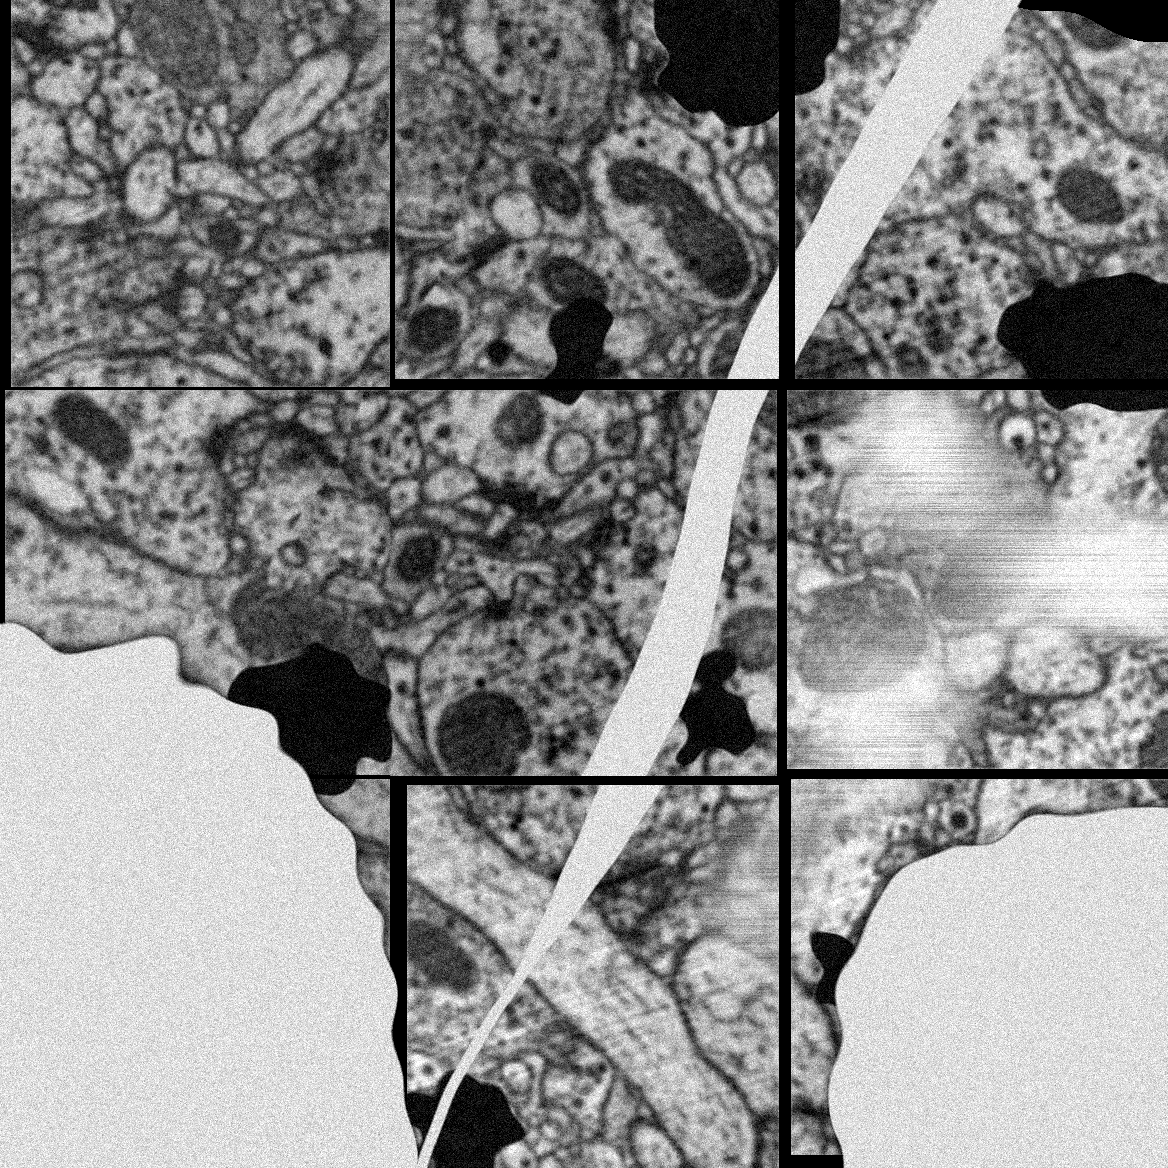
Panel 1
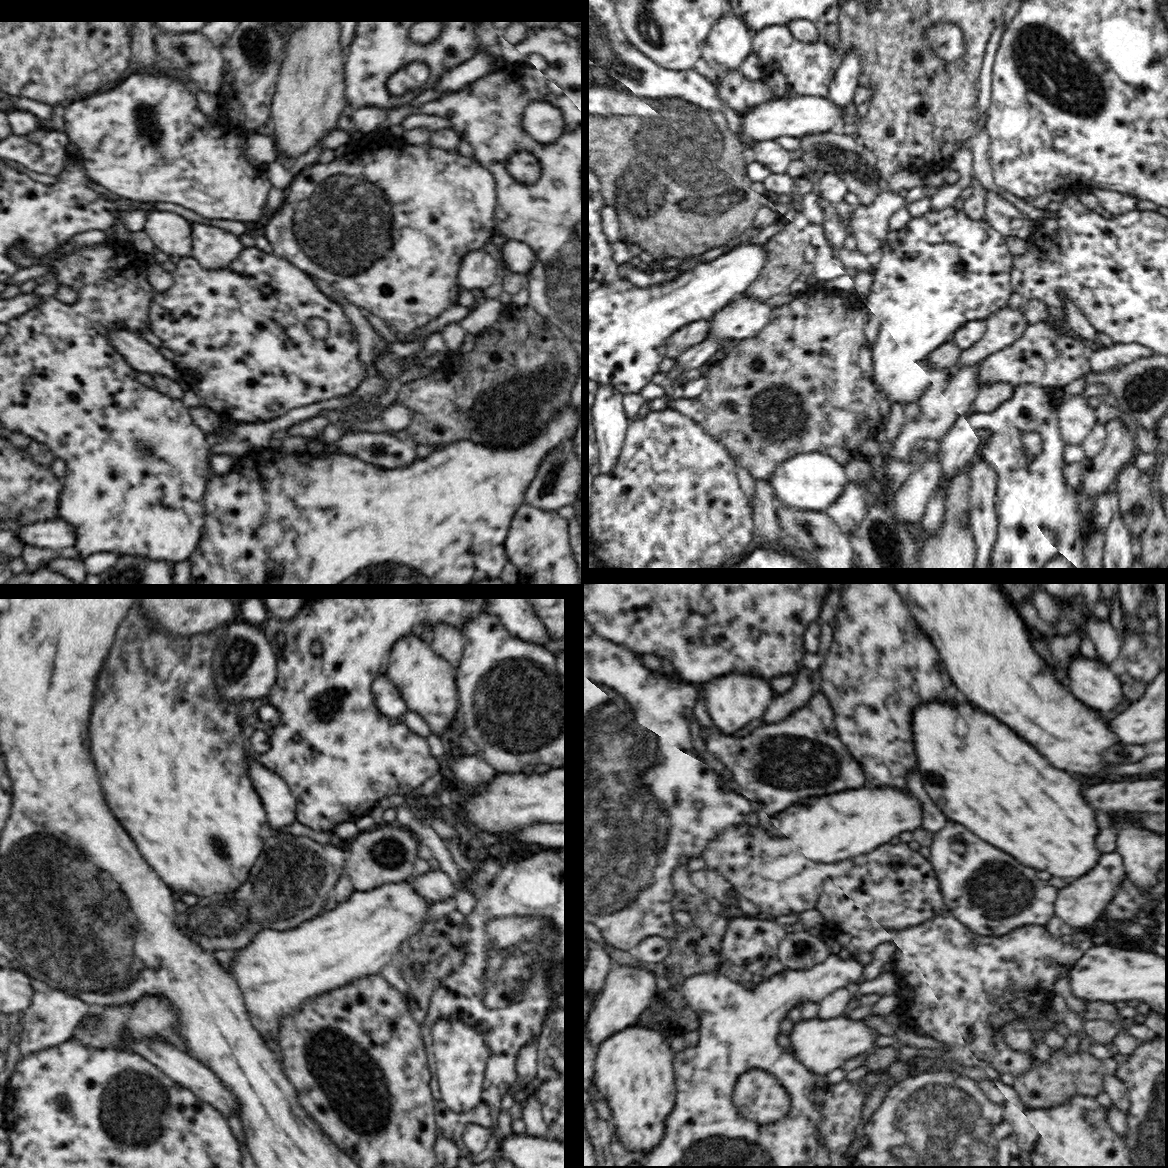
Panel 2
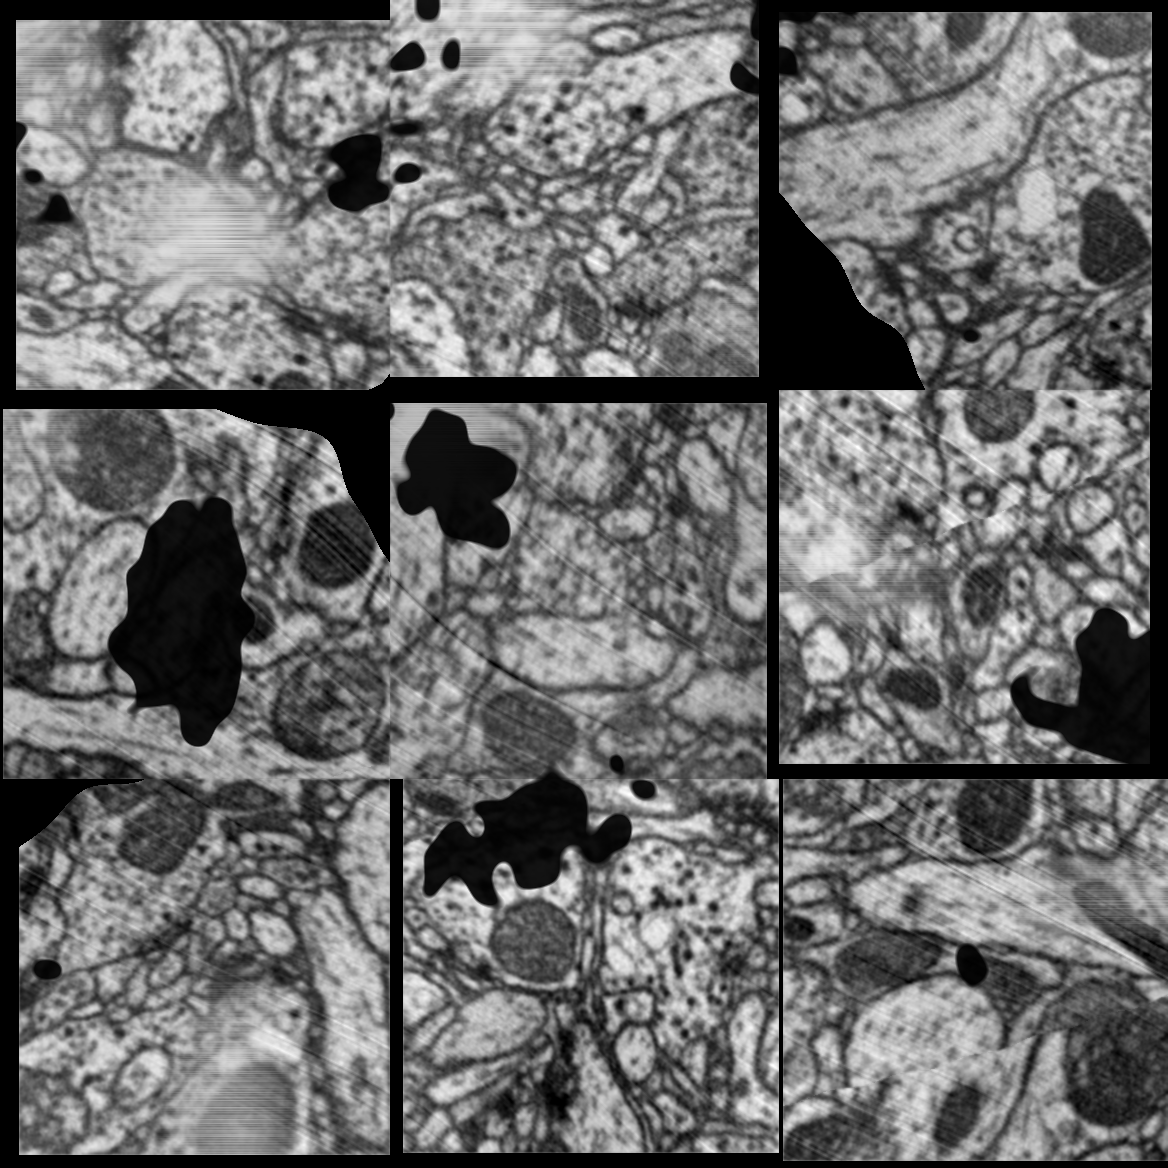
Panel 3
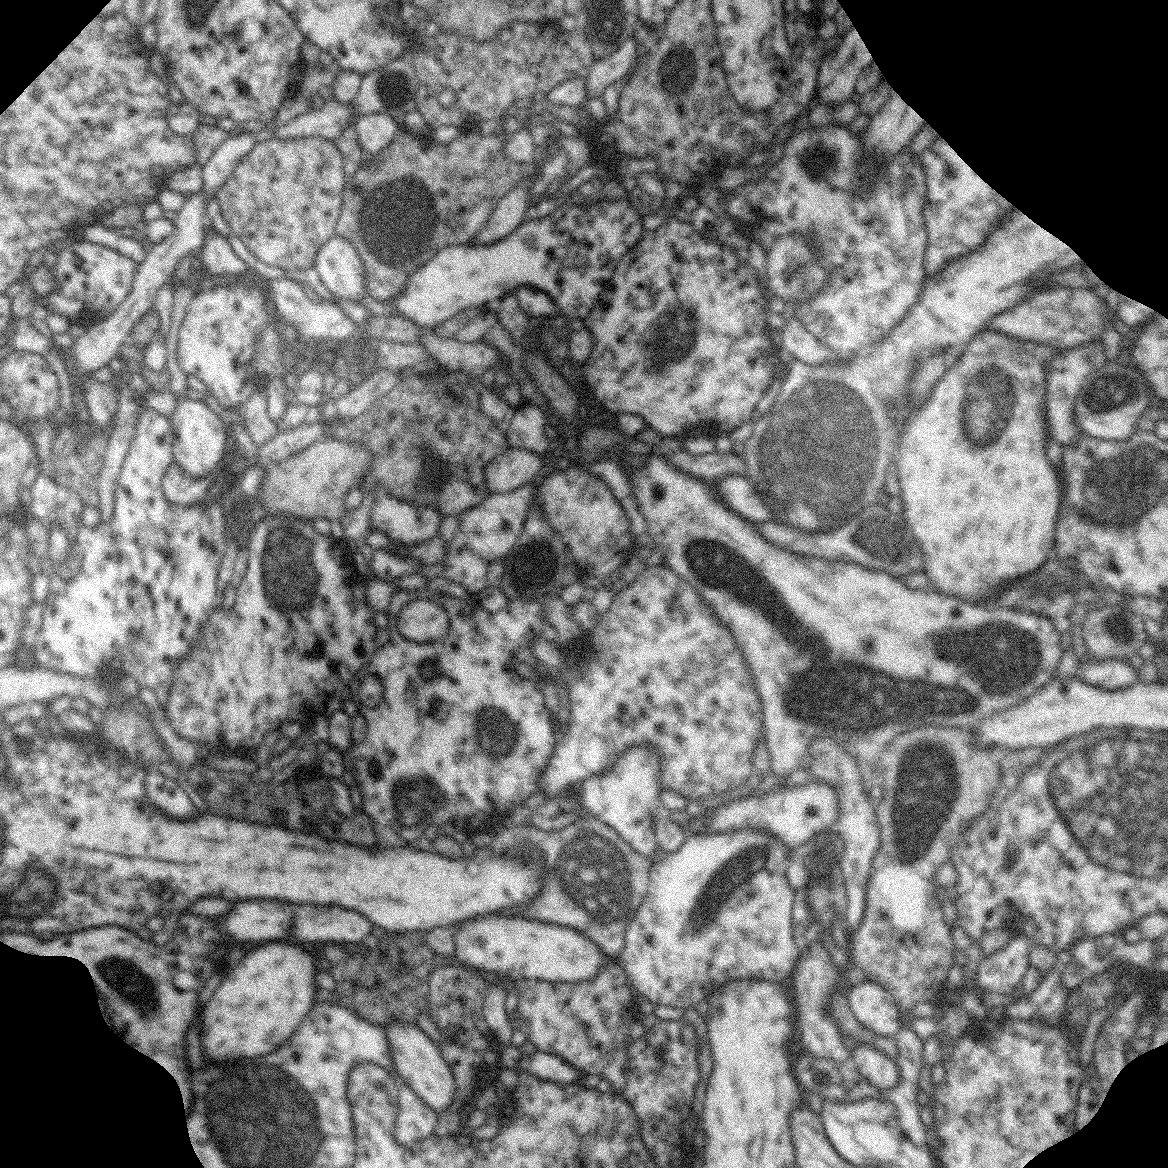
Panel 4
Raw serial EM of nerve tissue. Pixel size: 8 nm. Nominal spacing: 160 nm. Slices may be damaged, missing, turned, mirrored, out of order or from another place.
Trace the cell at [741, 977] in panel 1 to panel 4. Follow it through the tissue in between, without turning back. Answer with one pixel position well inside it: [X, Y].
[748, 1157]

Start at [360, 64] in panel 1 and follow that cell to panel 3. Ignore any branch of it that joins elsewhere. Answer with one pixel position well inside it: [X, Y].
[40, 316]

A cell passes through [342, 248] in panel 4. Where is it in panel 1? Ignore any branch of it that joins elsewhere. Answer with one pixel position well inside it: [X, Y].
[517, 216]

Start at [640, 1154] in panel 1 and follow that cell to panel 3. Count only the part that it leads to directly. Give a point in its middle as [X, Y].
[274, 934]

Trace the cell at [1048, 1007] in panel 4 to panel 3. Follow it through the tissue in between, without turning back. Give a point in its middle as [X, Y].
[112, 974]

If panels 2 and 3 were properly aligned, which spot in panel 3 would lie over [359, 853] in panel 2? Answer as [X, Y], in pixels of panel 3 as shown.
[805, 947]

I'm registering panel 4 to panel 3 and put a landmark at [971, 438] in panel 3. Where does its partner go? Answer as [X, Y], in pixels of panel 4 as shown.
[516, 697]

